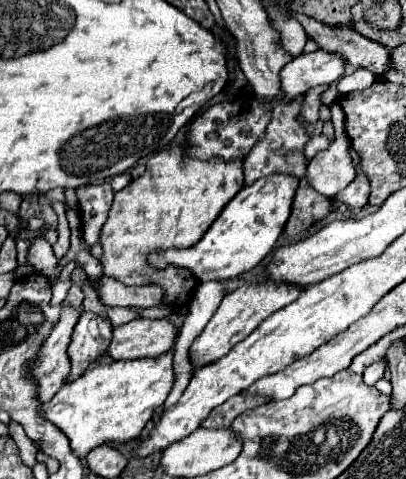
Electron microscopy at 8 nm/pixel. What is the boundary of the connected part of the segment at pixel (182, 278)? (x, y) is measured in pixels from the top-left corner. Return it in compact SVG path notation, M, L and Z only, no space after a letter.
M172 146L158 152L148 160L146 172L132 180L126 188L114 194L110 216L102 226L102 266L108 278L114 278L126 286L150 286L156 284L164 290L160 308L178 310L190 304L200 280L180 266L166 266L154 270L148 266L148 256L156 250L188 248L200 242L210 224L222 212L222 208L244 186L242 160L194 160L182 156L182 146Z

